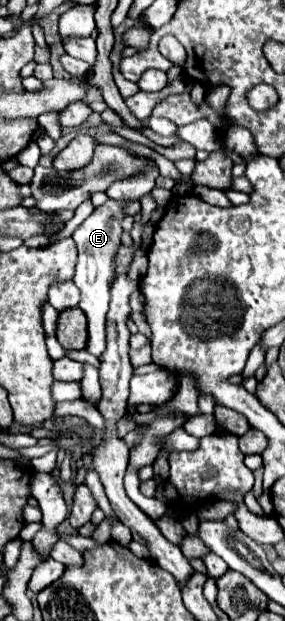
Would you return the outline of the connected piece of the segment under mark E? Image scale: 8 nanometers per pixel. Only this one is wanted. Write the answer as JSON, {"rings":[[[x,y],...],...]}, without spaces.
{"rings":[[[108,199],[104,205],[94,207],[94,213],[82,225],[78,225],[78,229],[72,235],[72,239],[78,245],[78,261],[76,261],[76,271],[74,271],[72,281],[82,293],[78,307],[84,311],[88,319],[86,351],[98,359],[106,349],[104,327],[106,327],[106,313],[110,305],[110,287],[112,287],[112,281],[116,279],[116,253],[122,245],[120,235],[122,235],[122,221],[126,217],[124,213],[126,205],[128,205],[126,201]]]}

